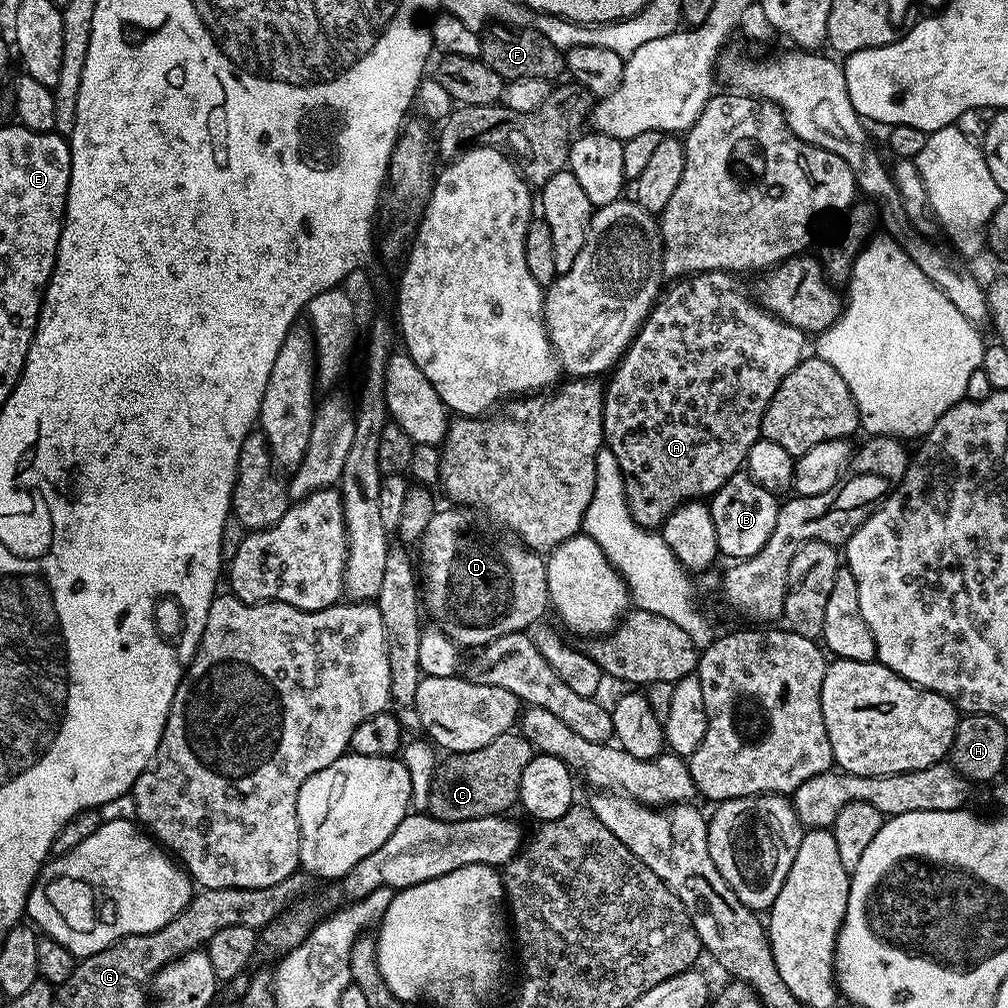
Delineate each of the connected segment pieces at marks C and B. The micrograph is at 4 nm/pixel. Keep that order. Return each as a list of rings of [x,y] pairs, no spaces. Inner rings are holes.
[[[515,731],[498,734],[498,738],[494,738],[494,742],[490,742],[486,746],[482,746],[482,750],[455,753],[454,760],[460,763],[460,768],[437,767],[436,775],[432,780],[427,815],[434,817],[435,820],[469,820],[483,816],[498,816],[507,813],[509,811],[507,808],[515,809],[520,798],[522,770],[526,770],[533,755],[532,743]]]
[[[747,471],[734,473],[710,498],[720,556],[729,556],[729,561],[739,562],[758,554],[758,550],[766,546],[770,534],[774,534],[780,505],[781,501],[773,493],[758,486],[758,482],[754,482]]]

